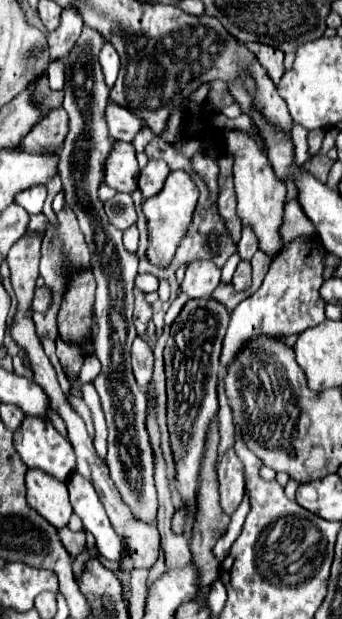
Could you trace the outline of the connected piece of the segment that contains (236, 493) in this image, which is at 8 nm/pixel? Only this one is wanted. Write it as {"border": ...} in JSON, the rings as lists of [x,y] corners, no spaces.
{"border":[[[228,448],[218,464],[220,480],[220,506],[232,516],[244,498],[244,464],[240,464],[236,450]]]}

